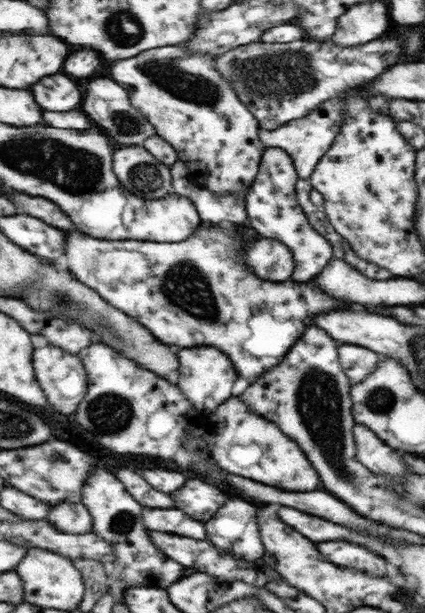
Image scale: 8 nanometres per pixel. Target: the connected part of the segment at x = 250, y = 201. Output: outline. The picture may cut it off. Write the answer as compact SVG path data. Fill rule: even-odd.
M278 147L265 148L259 174L252 188L245 193L247 224L258 235L278 240L282 245L286 244L286 247L291 248L296 263L293 279L310 280L329 265L334 254L330 242L314 231L308 224L300 203L294 201L296 199L294 185L299 181L296 171L296 165L293 164L293 159L287 152Z

